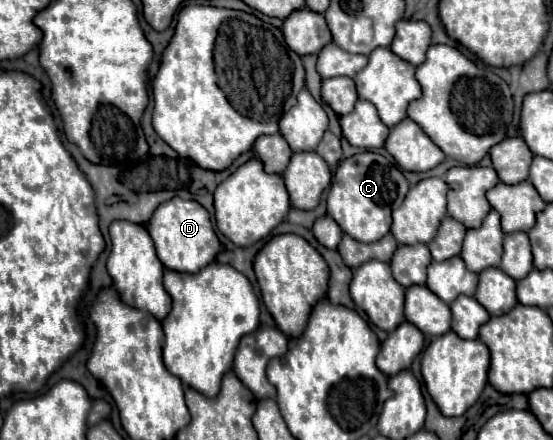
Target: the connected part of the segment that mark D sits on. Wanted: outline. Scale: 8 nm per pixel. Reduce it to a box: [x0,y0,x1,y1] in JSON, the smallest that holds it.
[146,197,220,273]

